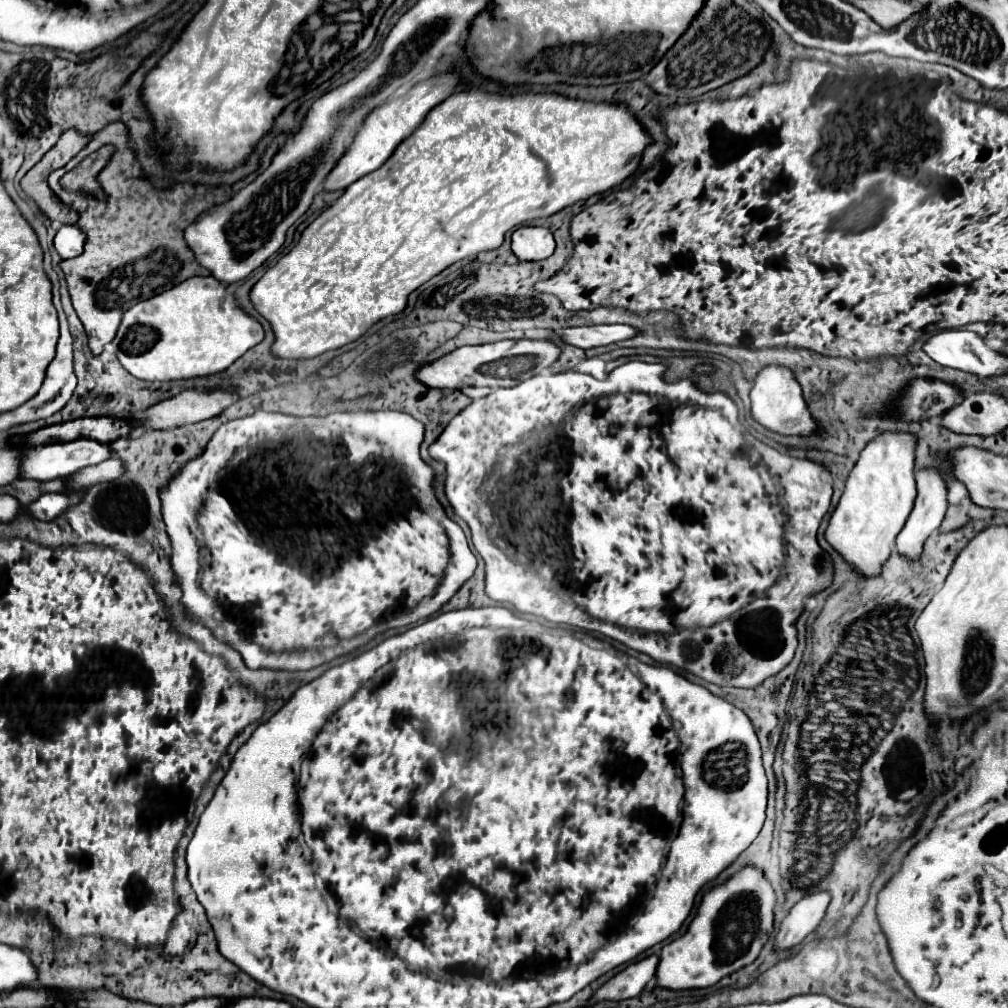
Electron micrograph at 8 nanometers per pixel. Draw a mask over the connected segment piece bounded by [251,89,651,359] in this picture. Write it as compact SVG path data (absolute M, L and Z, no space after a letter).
M471 89L465 93L455 93L433 107L425 121L409 135L391 155L391 159L379 167L377 171L361 177L353 185L345 189L345 193L335 201L335 205L327 207L303 233L299 243L277 261L251 289L251 301L255 309L271 323L275 331L273 353L281 359L313 359L329 349L343 347L355 339L359 339L371 325L377 321L397 315L407 307L407 297L419 285L441 273L445 267L455 261L477 255L481 251L497 249L503 243L503 237L509 229L515 229L531 219L549 217L567 205L573 205L579 199L589 199L595 193L603 193L611 187L621 185L635 169L639 167L643 149L651 143L649 135L641 131L641 125L625 111L625 107L609 107L607 103L585 103L577 99L565 99L551 93L523 93L523 95L507 95L507 93L483 93L479 89Z

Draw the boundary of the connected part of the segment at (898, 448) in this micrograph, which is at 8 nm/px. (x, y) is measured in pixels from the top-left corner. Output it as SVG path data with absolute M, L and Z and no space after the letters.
M885 433L873 439L861 451L859 461L849 473L845 493L825 529L827 543L863 579L881 573L885 561L891 555L893 543L913 509L915 447L917 439L909 433Z

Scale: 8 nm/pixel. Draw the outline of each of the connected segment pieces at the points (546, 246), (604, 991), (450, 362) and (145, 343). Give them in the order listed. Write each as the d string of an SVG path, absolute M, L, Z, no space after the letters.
M519 227L511 235L511 249L519 261L547 259L555 251L555 239L545 227Z
M651 955L647 959L641 959L639 963L631 963L627 969L617 973L613 979L609 979L603 987L599 987L587 1005L595 1005L601 1001L623 1001L641 995L645 985L651 983L655 977L655 965L657 965L657 955Z
M497 341L489 345L463 345L437 361L423 365L415 379L433 389L463 389L463 387L513 387L541 373L559 357L553 341Z
M209 275L185 279L181 287L133 305L125 311L111 347L121 365L137 379L175 381L221 373L263 337L263 325L239 307L223 283Z

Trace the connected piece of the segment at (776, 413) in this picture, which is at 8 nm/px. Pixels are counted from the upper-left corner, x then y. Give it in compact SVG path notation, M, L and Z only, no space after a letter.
M769 365L757 375L755 387L751 391L751 415L765 429L787 437L813 437L821 431L821 425L813 419L801 395L799 383L793 379L793 373L777 365Z

